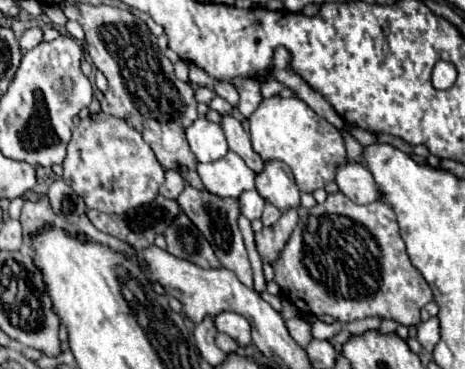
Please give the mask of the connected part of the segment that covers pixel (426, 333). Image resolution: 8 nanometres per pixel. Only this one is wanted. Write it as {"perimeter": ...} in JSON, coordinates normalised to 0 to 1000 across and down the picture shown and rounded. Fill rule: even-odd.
{"perimeter":[[[927,859],[923,870],[910,870],[897,881],[897,924],[910,935],[910,946],[931,951],[931,940],[944,924],[944,870],[940,859]]]}

